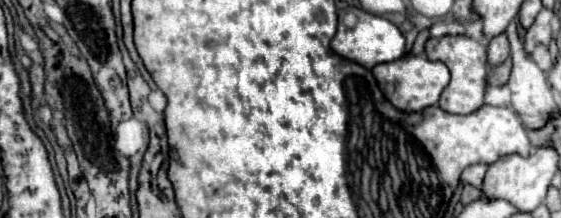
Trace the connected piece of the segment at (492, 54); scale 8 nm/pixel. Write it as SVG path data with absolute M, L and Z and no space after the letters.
M505 34L495 36L489 42L489 48L487 48L487 64L489 66L499 66L507 58L509 58L509 40L507 40L507 36Z

